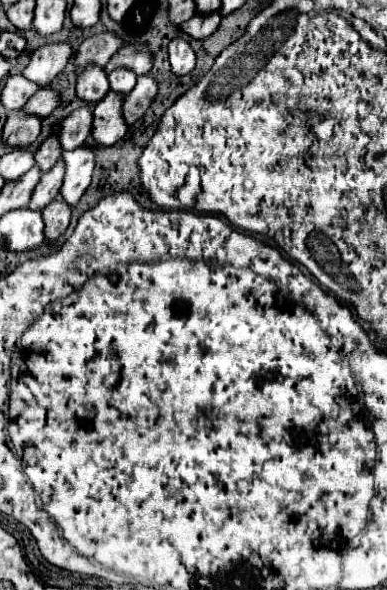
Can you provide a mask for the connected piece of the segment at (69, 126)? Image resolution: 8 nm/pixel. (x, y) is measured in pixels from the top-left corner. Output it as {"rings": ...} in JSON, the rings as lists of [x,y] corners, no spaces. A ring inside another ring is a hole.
{"rings":[[[84,105],[80,109],[74,109],[68,117],[62,121],[62,131],[60,131],[60,145],[64,151],[74,151],[78,149],[92,131],[92,105]]]}

